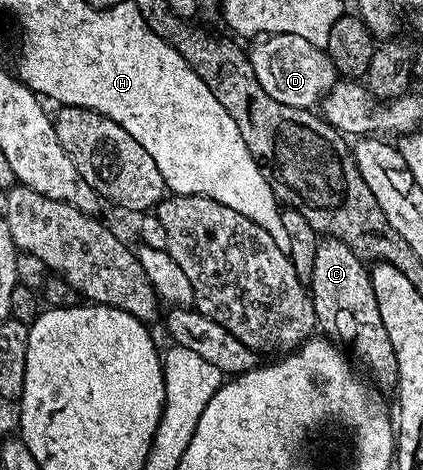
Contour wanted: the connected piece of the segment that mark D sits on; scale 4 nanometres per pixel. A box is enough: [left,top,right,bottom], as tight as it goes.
[250,34,338,110]

